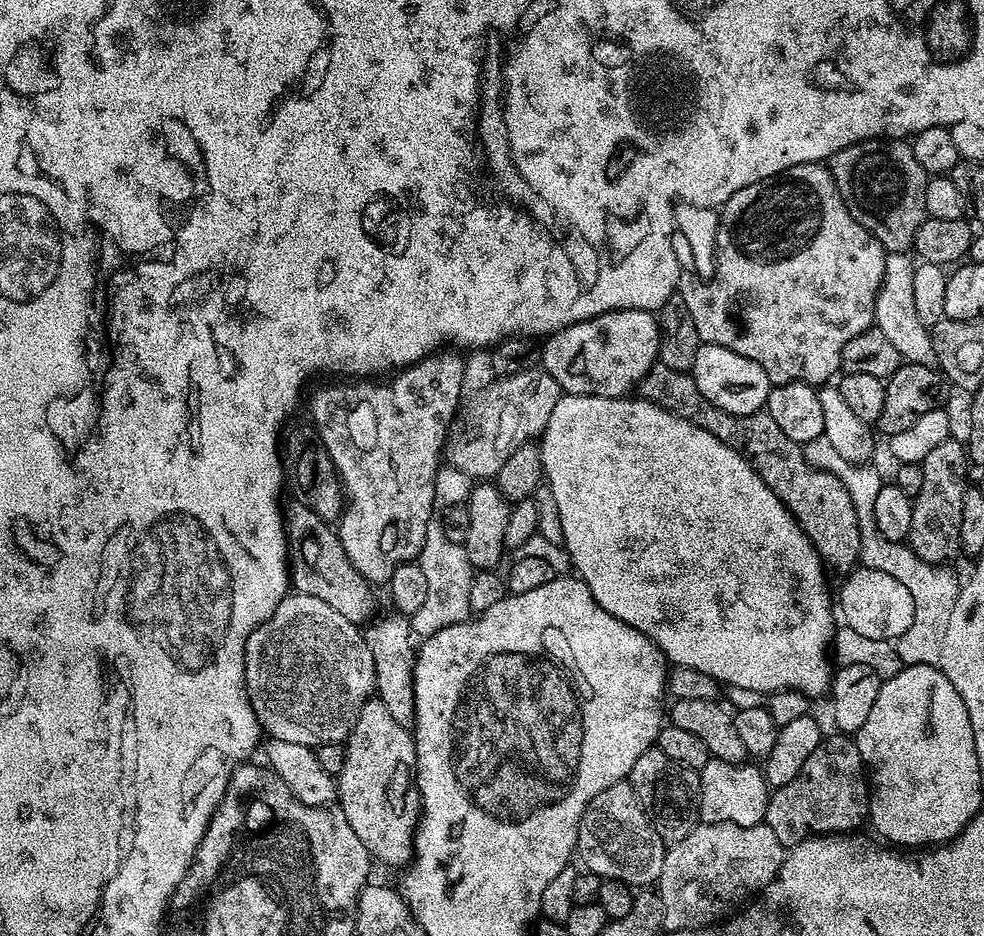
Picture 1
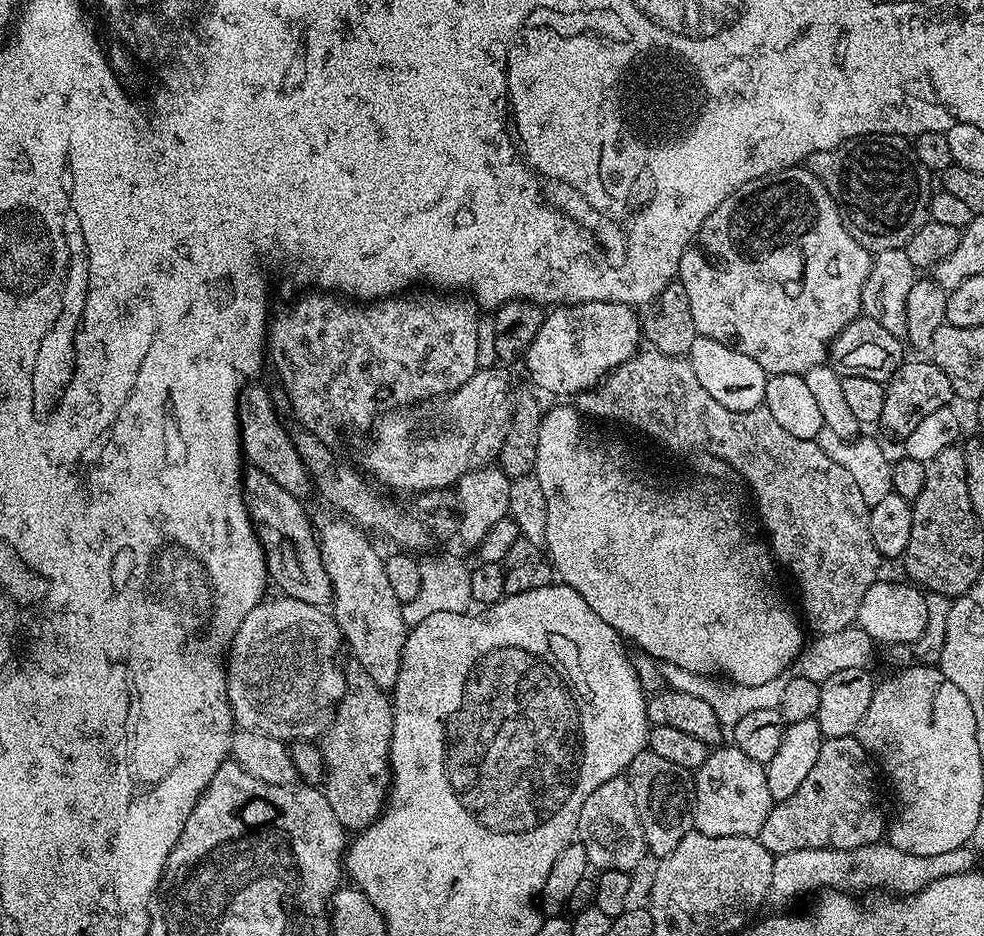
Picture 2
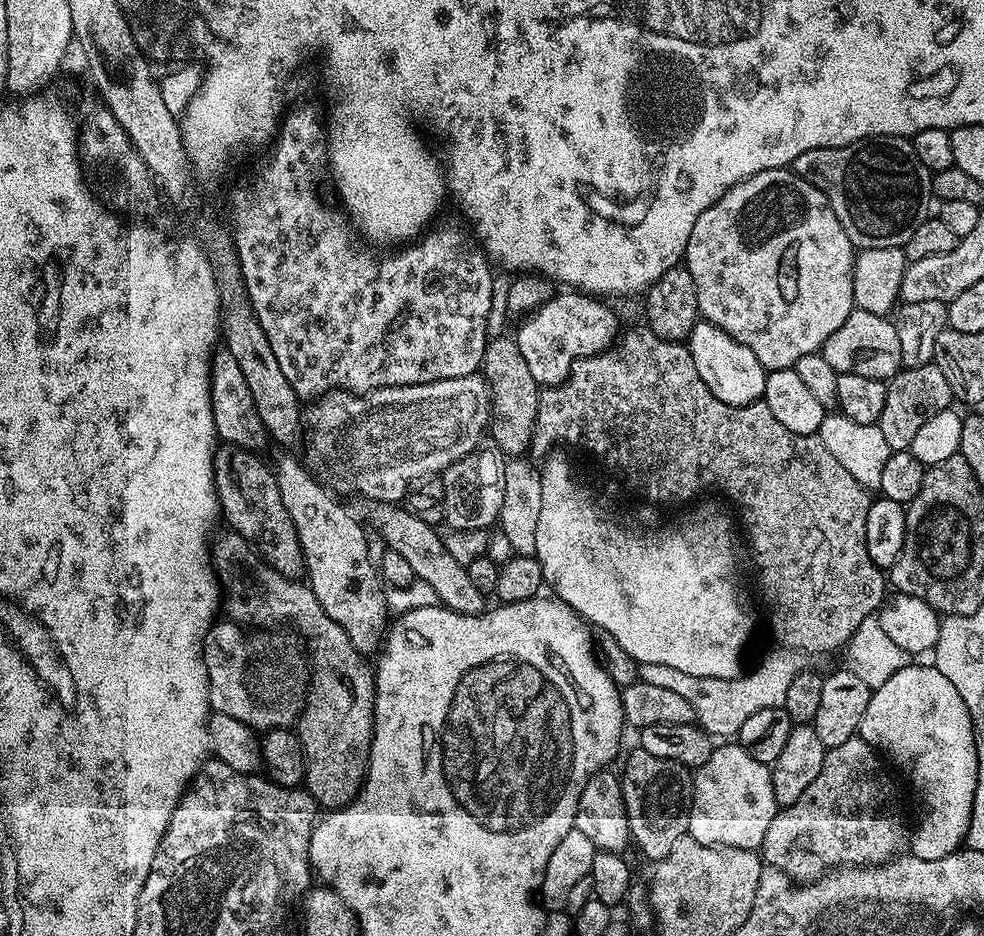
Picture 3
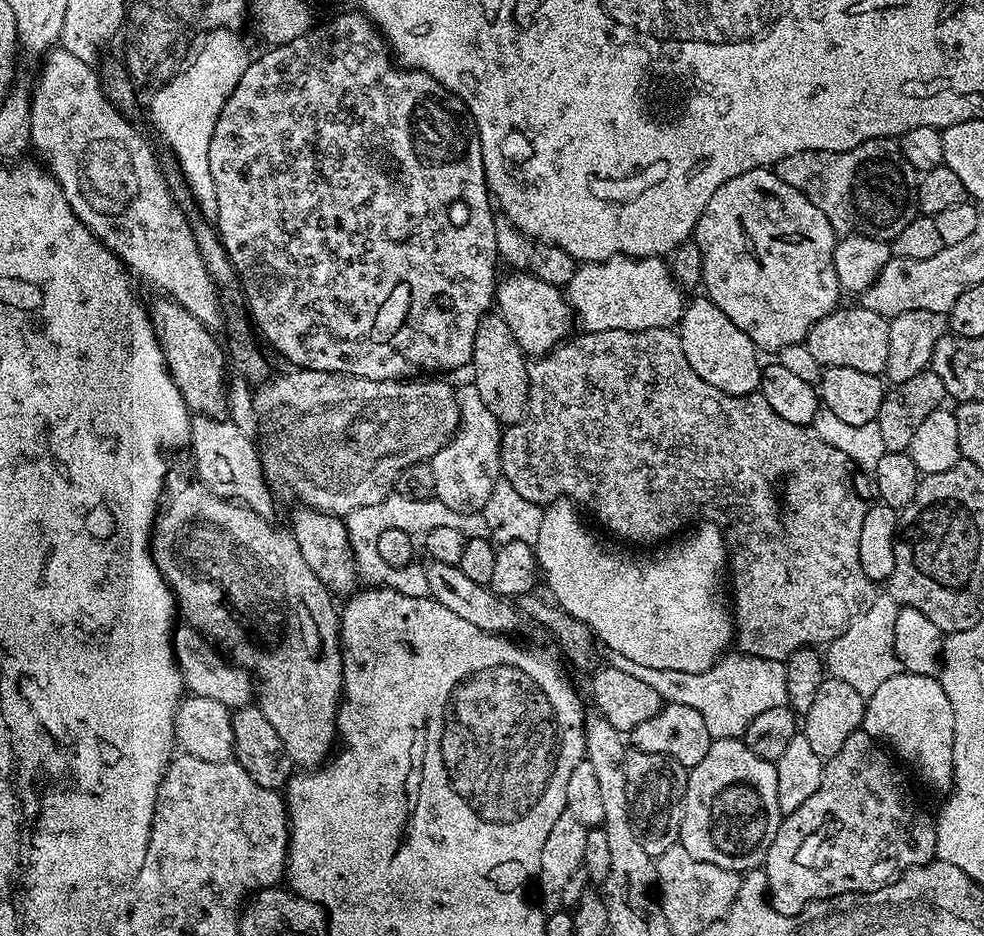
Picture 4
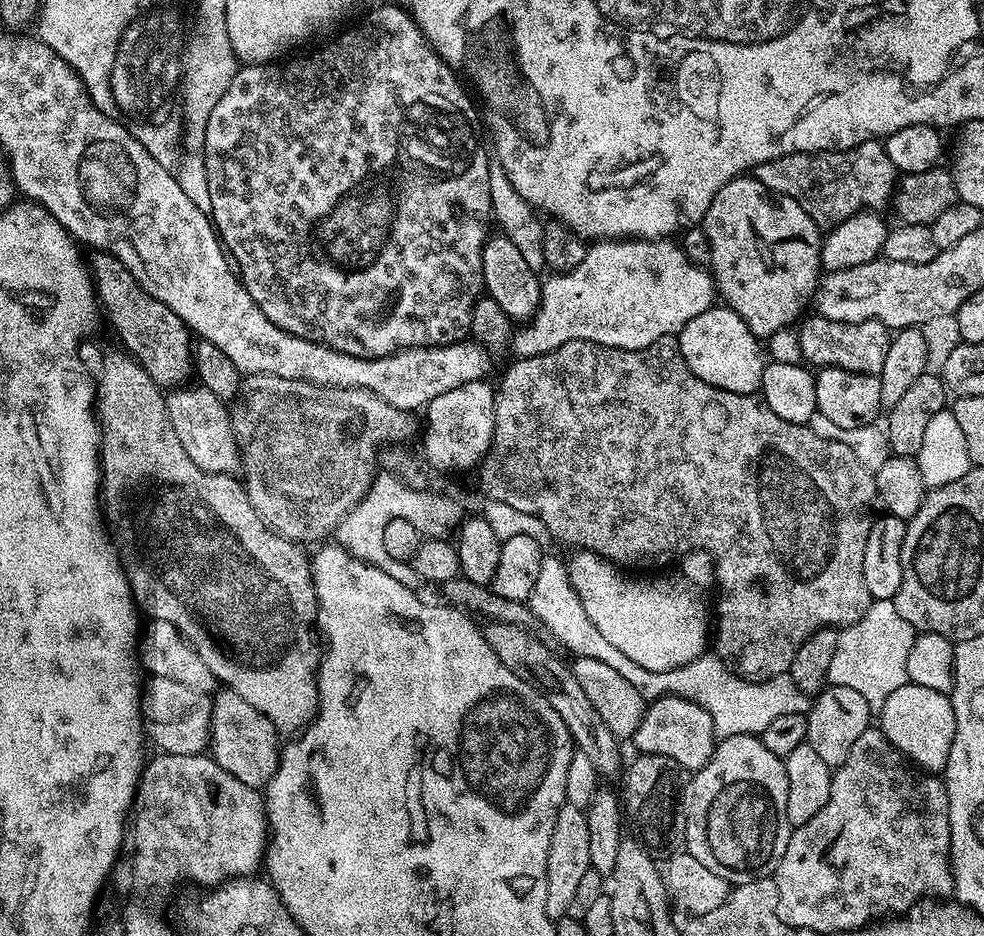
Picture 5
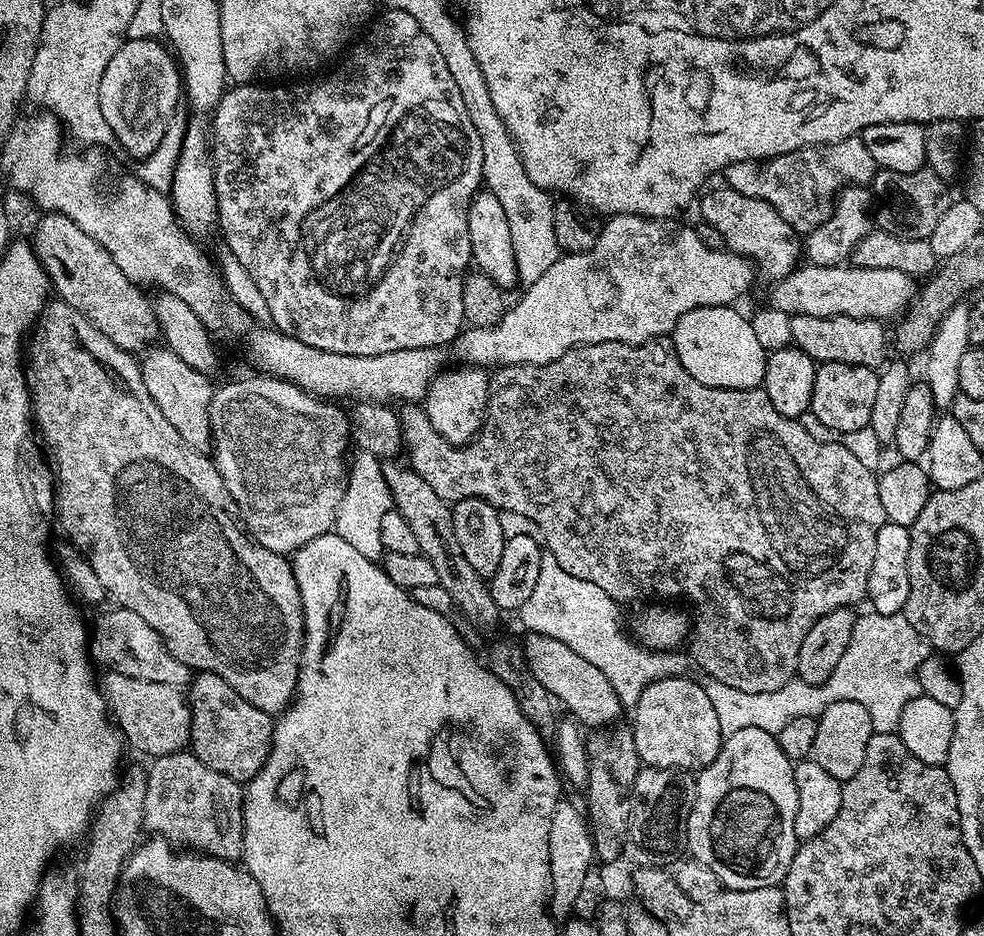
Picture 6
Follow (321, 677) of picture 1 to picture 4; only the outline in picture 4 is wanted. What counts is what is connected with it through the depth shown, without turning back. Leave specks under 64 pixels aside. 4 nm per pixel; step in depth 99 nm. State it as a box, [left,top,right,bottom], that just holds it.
[172,622,253,710]

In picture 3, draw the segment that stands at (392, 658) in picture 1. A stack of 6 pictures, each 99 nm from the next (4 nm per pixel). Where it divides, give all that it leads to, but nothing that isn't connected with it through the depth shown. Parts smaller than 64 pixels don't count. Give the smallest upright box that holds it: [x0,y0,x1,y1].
[274,454,389,656]

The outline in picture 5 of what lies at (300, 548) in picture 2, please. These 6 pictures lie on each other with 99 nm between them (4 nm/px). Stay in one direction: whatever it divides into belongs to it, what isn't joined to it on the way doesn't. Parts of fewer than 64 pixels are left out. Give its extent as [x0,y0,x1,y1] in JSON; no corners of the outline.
[167,386,241,476]

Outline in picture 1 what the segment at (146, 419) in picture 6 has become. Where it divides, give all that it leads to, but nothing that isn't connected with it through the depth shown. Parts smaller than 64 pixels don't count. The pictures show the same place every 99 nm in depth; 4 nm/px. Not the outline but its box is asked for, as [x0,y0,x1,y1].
[336,698,422,866]

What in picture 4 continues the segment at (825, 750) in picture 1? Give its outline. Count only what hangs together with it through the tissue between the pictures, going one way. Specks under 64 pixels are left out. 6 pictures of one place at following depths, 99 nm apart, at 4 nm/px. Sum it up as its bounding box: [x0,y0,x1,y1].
[762,730,936,916]

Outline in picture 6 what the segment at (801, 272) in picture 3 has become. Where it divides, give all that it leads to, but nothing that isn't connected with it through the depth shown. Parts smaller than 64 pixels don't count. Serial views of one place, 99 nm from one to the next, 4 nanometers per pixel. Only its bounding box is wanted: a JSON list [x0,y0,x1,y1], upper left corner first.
[699,186,797,281]

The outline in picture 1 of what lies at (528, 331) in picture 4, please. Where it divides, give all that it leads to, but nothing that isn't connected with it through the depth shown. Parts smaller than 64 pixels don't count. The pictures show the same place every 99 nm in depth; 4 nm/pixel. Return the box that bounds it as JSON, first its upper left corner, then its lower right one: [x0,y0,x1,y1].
[542,309,660,396]

